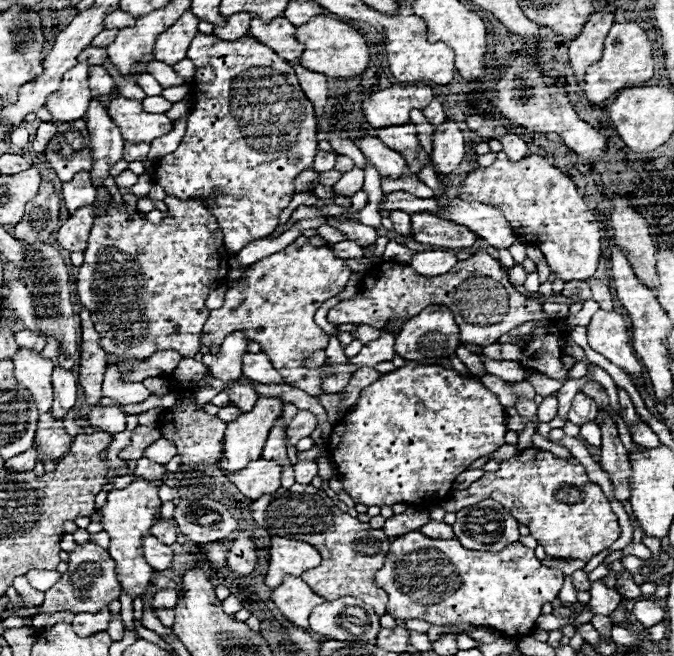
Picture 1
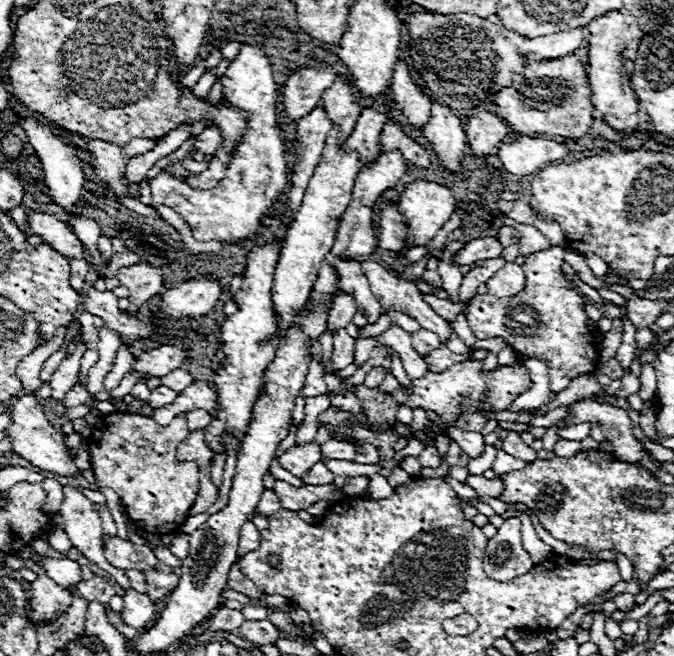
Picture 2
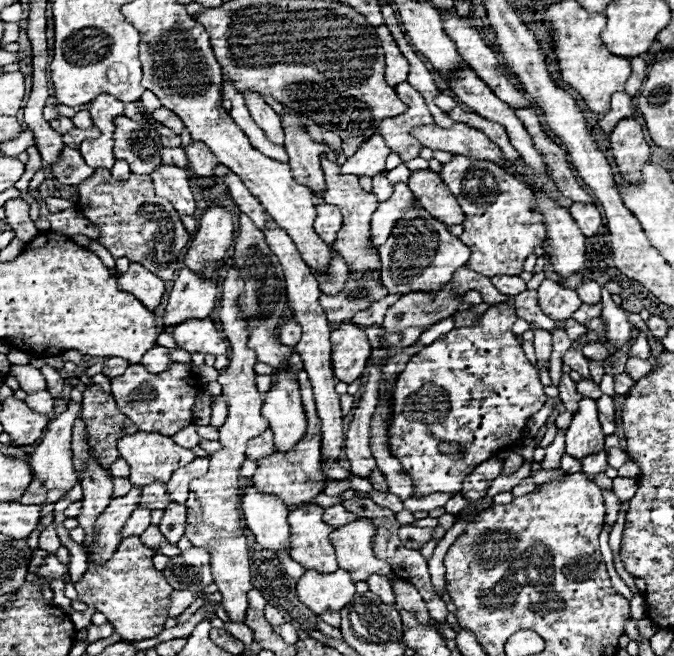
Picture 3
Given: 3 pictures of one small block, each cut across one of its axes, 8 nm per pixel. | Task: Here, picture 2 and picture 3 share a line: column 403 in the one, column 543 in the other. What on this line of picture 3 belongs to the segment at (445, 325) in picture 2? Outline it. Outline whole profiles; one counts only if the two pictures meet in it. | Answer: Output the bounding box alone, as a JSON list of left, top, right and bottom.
[538,280,582,321]

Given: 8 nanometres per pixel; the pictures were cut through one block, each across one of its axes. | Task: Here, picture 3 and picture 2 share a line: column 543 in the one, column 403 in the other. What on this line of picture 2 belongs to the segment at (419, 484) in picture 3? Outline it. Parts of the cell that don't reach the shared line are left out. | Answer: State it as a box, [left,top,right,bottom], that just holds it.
[388,360,532,432]

